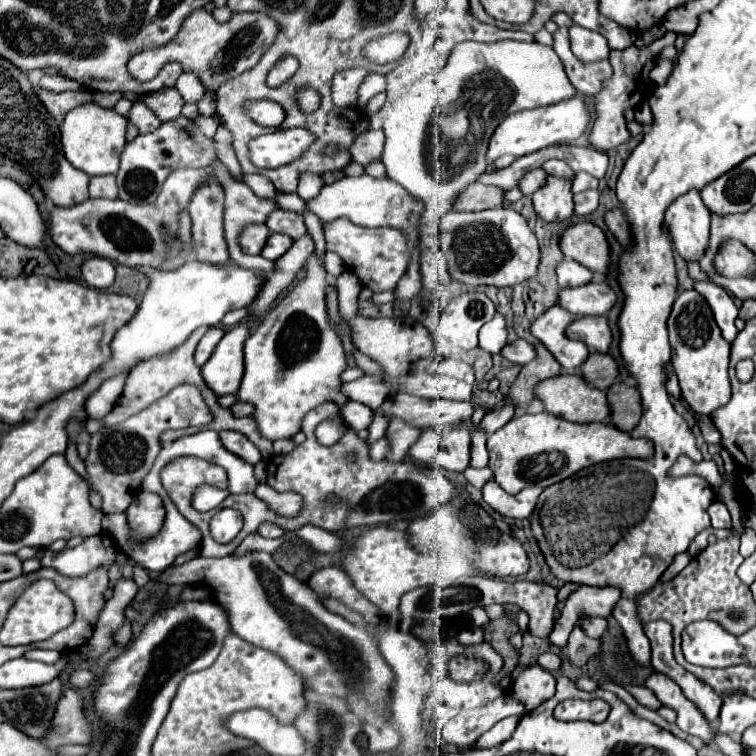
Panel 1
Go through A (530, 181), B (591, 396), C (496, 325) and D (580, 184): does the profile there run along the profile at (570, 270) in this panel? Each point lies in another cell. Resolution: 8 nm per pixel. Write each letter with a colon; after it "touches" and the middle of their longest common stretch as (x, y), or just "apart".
A: apart
B: apart
C: apart
D: apart

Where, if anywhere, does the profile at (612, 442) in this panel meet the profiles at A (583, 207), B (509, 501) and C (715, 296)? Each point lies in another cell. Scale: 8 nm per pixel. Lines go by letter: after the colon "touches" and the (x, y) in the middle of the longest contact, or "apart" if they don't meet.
A: apart
B: touches (515, 493)
C: apart

